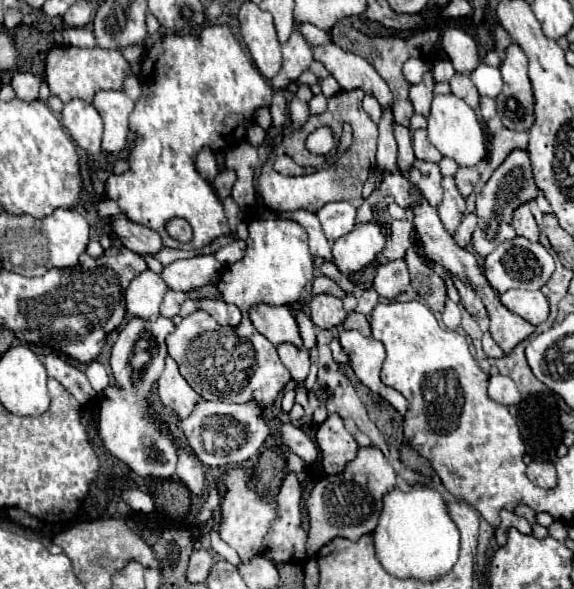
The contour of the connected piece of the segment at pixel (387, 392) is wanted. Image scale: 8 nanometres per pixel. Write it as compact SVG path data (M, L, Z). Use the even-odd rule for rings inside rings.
M343 330L339 334L339 342L345 350L345 354L349 356L351 368L355 372L355 376L375 394L383 396L387 402L393 404L393 408L399 414L407 412L407 400L403 398L403 394L399 394L397 390L385 386L379 380L379 372L381 372L381 364L385 360L385 350L383 344L375 338L367 338L363 334L359 334L357 330Z

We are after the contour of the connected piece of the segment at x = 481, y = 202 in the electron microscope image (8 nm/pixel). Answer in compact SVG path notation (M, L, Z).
M515 148L505 158L505 162L493 172L489 182L483 186L483 190L477 196L475 212L477 212L479 220L477 220L477 228L473 232L473 246L475 246L479 256L487 256L491 250L495 250L495 246L499 242L505 242L505 240L511 240L517 236L513 226L511 226L513 212L521 204L531 202L537 196L537 192L539 192L539 188L537 188L535 178L533 178L533 164L531 164L529 152Z

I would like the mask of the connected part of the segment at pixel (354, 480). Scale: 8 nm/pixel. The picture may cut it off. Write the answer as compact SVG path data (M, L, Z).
M373 444L361 446L357 450L357 456L351 462L347 462L341 474L321 478L305 502L311 520L305 544L307 558L313 558L319 552L319 548L335 536L357 540L359 536L373 532L383 510L383 496L395 488L395 478L395 470L391 468L383 452Z

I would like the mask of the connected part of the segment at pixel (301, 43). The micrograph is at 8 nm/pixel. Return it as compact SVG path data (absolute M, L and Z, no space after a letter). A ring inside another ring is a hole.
M293 32L291 38L281 46L281 54L283 54L283 64L281 64L279 74L271 78L271 84L273 88L287 90L309 68L313 60L311 46L299 32Z

